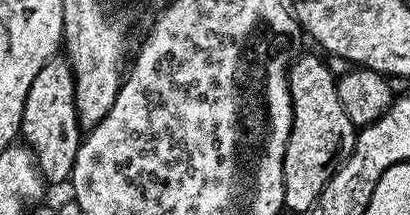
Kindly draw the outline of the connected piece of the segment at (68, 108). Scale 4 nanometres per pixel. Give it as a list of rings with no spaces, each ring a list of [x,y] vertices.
[[[56,54],[37,70],[37,78],[33,78],[29,86],[29,94],[25,94],[25,106],[19,123],[19,136],[22,143],[35,153],[35,164],[39,168],[44,181],[48,185],[59,184],[70,181],[73,162],[77,158],[77,150],[81,143],[81,129],[77,118],[77,102],[75,101],[75,79],[71,63],[67,61],[66,55]]]

